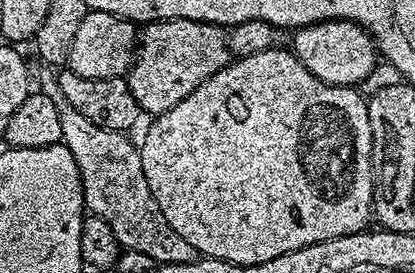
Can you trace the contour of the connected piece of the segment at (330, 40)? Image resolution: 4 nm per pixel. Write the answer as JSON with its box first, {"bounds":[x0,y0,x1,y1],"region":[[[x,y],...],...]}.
{"bounds":[291,20,378,87],"region":[[[325,20],[297,29],[291,36],[293,51],[304,66],[327,84],[351,87],[361,83],[378,63],[372,38],[363,28],[349,20]]]}

